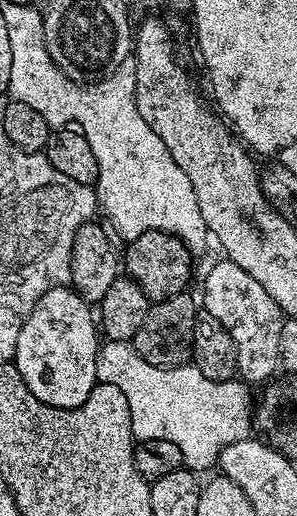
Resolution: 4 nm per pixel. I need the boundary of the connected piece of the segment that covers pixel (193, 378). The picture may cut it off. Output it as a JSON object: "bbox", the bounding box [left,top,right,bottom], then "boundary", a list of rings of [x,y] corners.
{"bbox":[96,341,251,471],"boundary":[[[106,341],[99,348],[96,375],[99,382],[112,383],[112,387],[120,387],[120,391],[124,391],[124,399],[128,399],[128,411],[132,419],[135,442],[168,439],[168,443],[176,443],[176,447],[180,447],[182,452],[185,468],[191,471],[210,468],[213,470],[218,464],[218,456],[224,447],[251,436],[251,386],[241,379],[213,381],[208,379],[208,375],[204,375],[204,371],[200,371],[193,363],[169,367],[153,365],[145,361],[129,341]]]}

